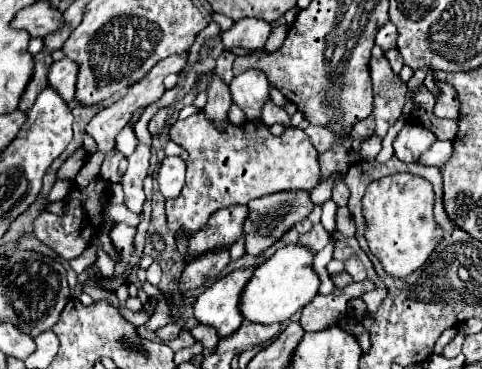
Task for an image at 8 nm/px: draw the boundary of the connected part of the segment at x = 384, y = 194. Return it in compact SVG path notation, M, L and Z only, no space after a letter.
M392 174L370 182L362 200L366 220L366 240L389 275L405 278L425 264L442 240L442 230L432 216L432 184L416 174Z

